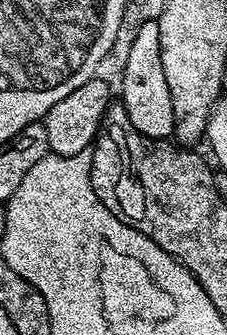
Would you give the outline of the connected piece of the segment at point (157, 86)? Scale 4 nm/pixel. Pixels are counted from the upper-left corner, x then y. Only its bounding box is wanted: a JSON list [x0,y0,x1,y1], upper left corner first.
[120,21,174,138]

